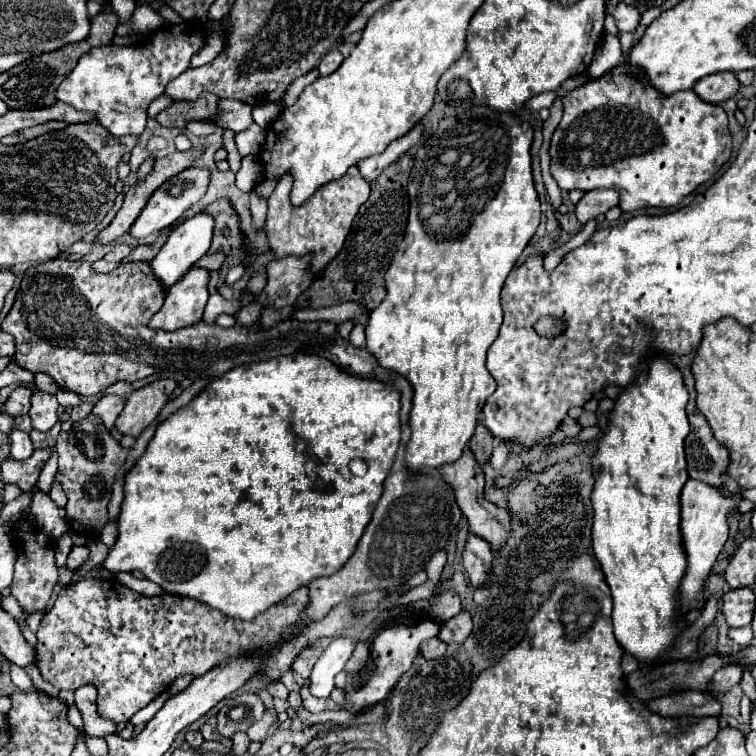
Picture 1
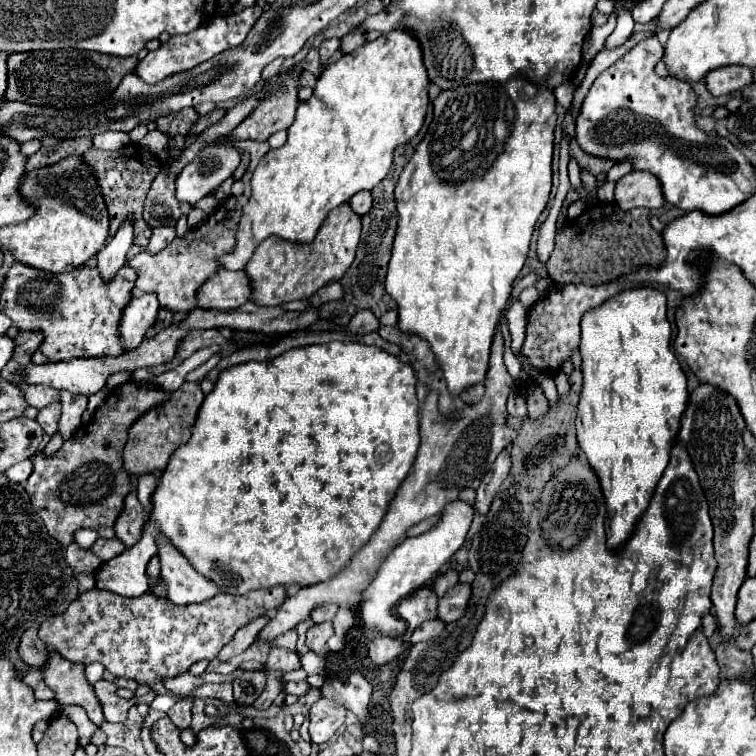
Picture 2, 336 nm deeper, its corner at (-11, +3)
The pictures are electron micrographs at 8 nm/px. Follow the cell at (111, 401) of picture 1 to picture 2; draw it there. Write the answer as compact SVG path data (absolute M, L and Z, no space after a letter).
M131 490L131 494L125 500L125 508L119 514L119 520L113 526L115 534L129 548L129 546L133 546L141 538L143 524L145 524L143 504L137 498L137 490Z

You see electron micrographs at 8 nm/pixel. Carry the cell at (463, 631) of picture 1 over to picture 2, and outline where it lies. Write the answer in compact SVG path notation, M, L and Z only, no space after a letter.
M457 584L455 588L451 588L441 600L439 600L439 618L445 624L451 624L455 620L461 620L467 612L469 606L469 598L471 598L471 584Z

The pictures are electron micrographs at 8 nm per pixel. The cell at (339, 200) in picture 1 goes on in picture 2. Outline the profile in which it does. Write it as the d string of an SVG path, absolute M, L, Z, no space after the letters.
M345 202L327 214L315 240L309 244L287 242L279 236L265 238L245 266L245 272L249 274L253 284L251 300L261 306L279 306L281 302L309 298L325 284L339 280L355 258L359 234L361 216L355 216L355 212L351 212L349 208L349 202Z

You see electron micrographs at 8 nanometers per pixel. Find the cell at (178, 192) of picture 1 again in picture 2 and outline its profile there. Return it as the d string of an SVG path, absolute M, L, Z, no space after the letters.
M211 144L199 152L199 156L177 176L175 198L179 202L197 204L209 196L223 180L227 180L241 162L241 154L235 146Z

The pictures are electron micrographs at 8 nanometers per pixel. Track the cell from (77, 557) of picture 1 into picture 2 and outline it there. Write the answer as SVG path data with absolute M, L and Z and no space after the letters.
M97 538L95 544L91 546L91 550L95 552L95 556L99 556L103 562L107 562L107 560L119 556L119 554L125 550L125 546L123 546L123 542L117 540L117 538L111 538L111 540Z

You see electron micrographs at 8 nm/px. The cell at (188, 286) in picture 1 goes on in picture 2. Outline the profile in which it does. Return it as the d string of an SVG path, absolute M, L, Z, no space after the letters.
M229 196L223 200L213 214L207 216L207 220L195 228L189 230L183 238L175 238L173 244L169 244L159 254L139 252L133 260L127 261L127 265L137 270L137 282L133 288L133 296L143 296L147 292L157 294L159 304L163 308L169 308L173 312L189 312L195 308L195 292L197 288L213 276L213 272L219 272L223 266L219 264L219 258L227 252L233 252L235 248L235 234L237 224L241 218L241 210L247 204L245 196Z

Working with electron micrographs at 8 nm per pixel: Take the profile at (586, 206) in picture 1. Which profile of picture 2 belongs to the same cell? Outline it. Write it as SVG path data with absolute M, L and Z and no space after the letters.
M631 170L615 184L615 204L623 210L631 208L661 208L663 206L661 182L651 172Z

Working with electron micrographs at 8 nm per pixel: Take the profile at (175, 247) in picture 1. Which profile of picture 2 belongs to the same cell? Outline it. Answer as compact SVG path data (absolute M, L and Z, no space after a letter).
M143 294L139 298L131 298L131 302L123 312L123 320L119 328L125 350L135 350L141 344L145 330L157 318L157 310L159 310L159 302L155 294Z

